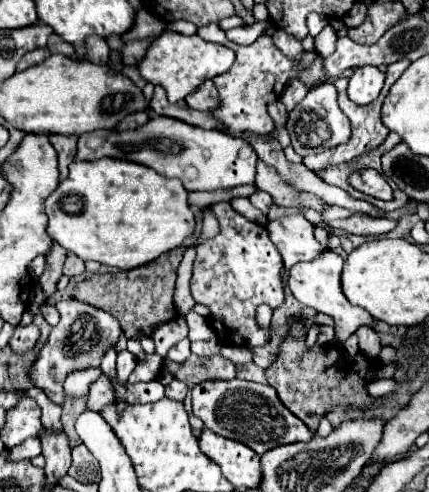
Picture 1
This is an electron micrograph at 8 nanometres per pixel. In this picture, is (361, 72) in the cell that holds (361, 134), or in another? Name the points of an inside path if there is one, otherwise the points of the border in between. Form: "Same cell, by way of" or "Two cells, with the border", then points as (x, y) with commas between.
Two cells, with the border (347, 90), (350, 101), (358, 105), (369, 105), (379, 97), (385, 85), (385, 73)

